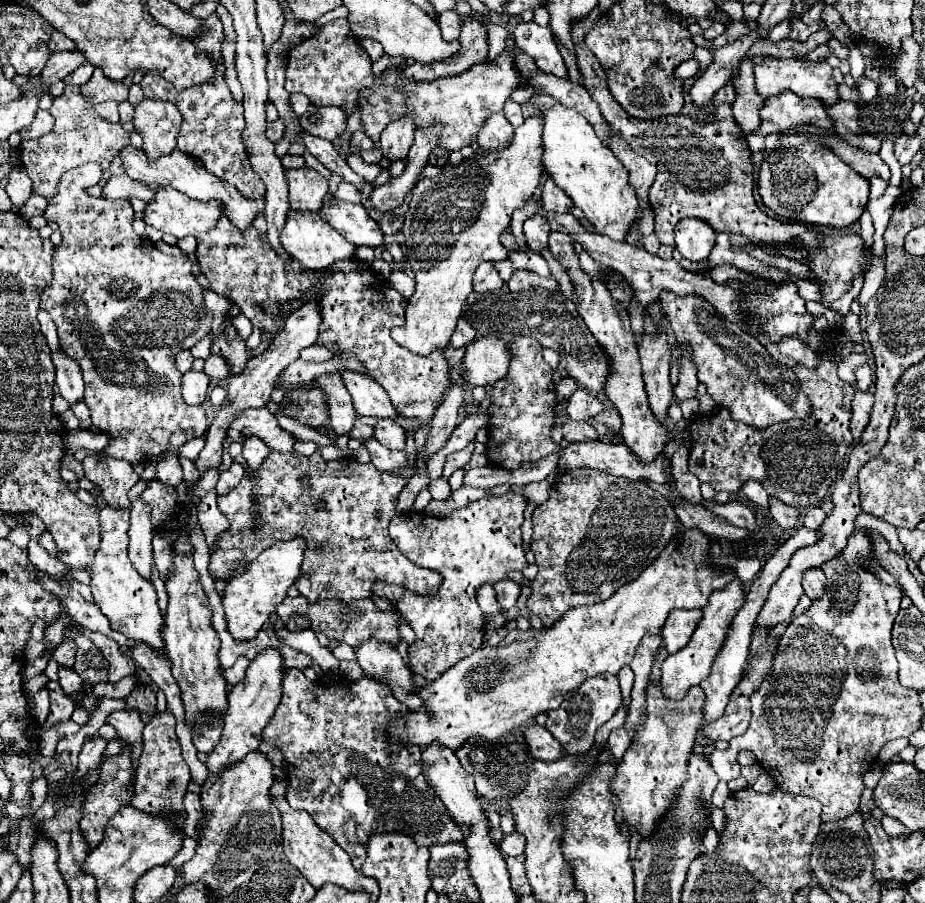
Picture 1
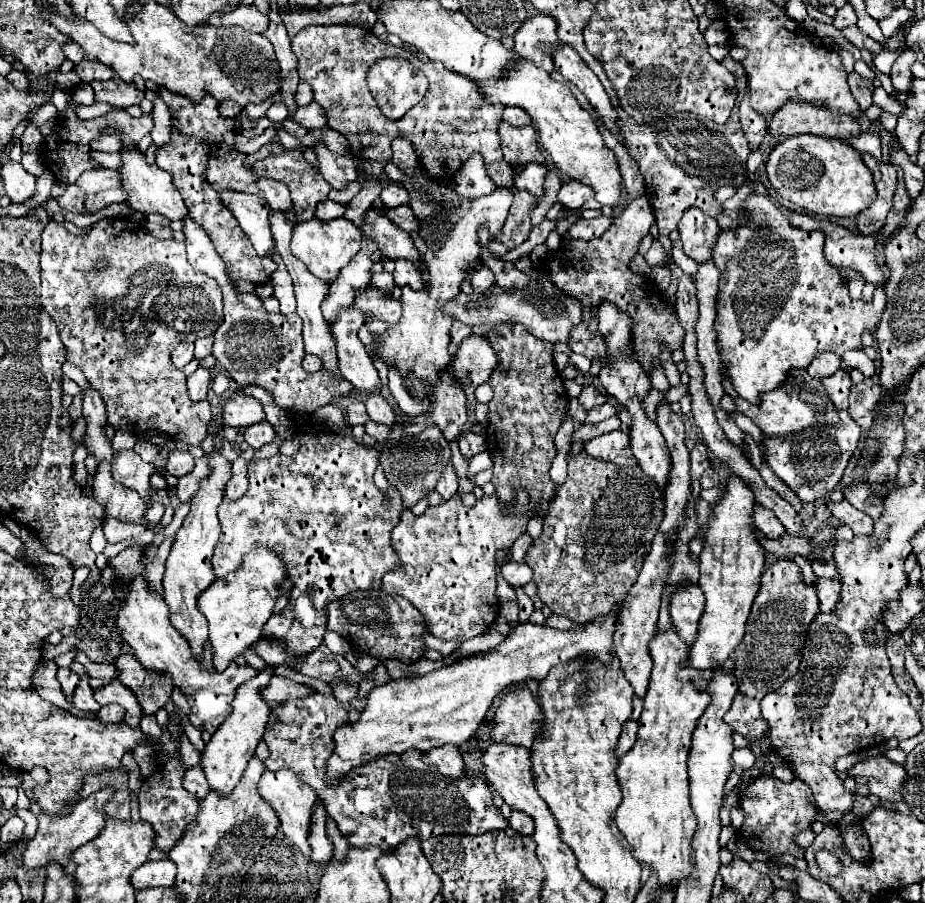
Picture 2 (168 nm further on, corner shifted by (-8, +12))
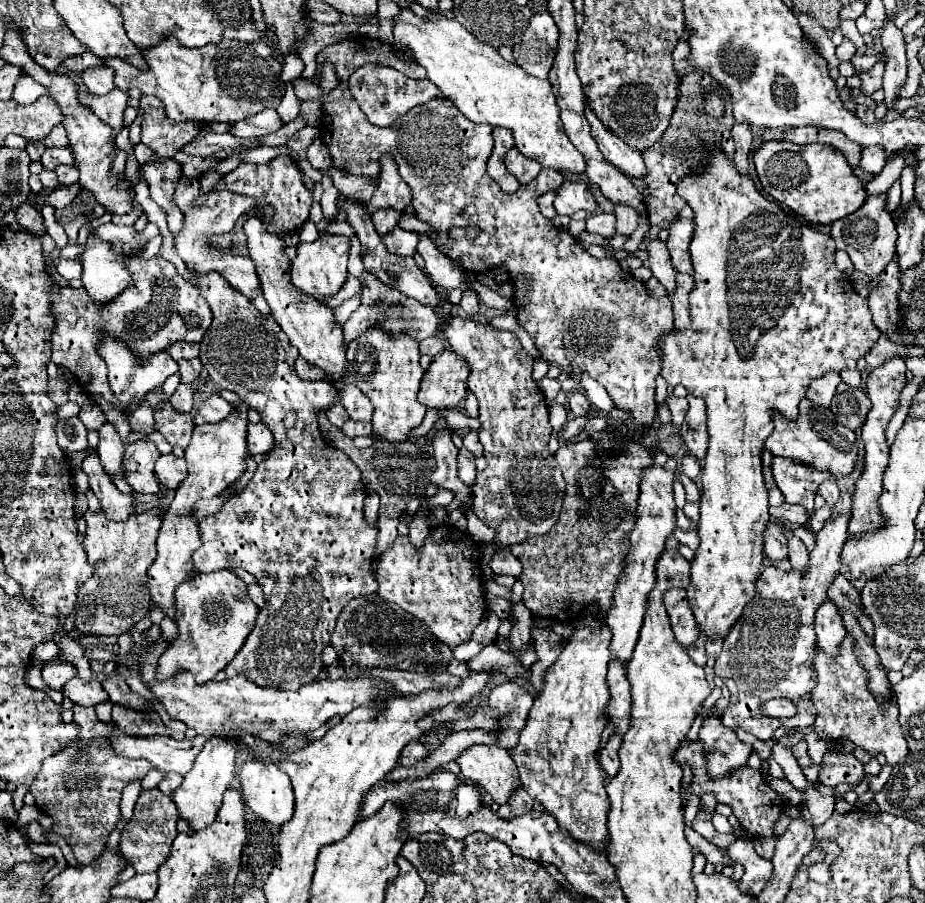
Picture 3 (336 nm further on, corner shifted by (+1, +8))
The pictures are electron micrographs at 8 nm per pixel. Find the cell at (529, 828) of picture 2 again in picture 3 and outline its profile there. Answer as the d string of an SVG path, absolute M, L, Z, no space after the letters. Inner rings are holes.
M519 789L511 795L511 799L505 805L501 805L497 815L501 815L503 819L513 819L515 815L525 815L531 809L533 809L533 799L523 789Z

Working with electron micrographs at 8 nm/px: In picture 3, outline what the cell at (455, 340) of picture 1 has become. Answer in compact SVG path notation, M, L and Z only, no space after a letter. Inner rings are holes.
M433 335L433 337L425 339L425 341L421 341L419 347L421 347L421 353L433 357L433 355L439 355L439 353L443 353L447 349L447 339L441 339L441 335Z

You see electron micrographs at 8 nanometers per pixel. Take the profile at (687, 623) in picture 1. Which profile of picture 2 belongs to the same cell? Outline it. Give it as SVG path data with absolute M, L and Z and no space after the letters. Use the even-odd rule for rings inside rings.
M688 585L676 591L670 599L672 623L678 629L678 635L690 645L698 635L698 621L704 611L704 593L698 585Z

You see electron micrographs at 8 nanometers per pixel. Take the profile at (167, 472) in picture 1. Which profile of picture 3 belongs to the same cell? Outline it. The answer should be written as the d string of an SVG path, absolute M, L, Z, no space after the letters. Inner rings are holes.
M173 453L169 455L161 455L155 463L155 475L157 481L167 487L167 489L177 489L179 483L187 477L187 467L185 467L185 459L175 457Z

